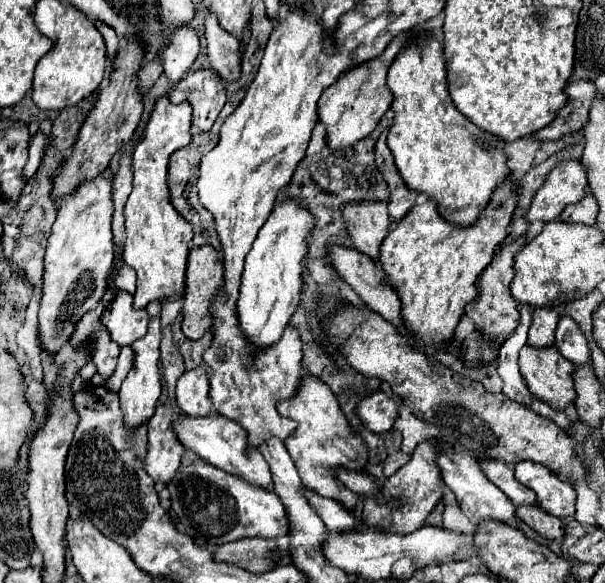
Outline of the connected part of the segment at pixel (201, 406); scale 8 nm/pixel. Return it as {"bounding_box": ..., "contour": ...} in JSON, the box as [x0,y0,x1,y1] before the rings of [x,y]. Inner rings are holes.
{"bounding_box":[177,367,211,417],"contour":[[[205,367],[185,371],[177,381],[177,405],[185,415],[199,417],[211,413],[209,375]]]}

